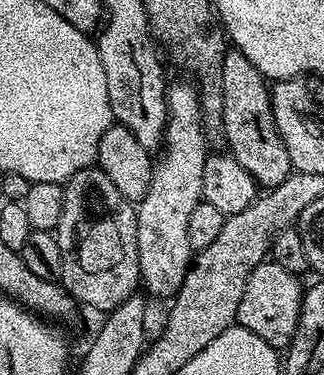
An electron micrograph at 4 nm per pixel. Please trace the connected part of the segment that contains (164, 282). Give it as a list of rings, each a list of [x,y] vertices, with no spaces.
[[[178,82],[175,86],[173,83],[166,95],[166,112],[164,149],[157,155],[159,158],[156,158],[148,192],[136,206],[136,248],[138,277],[144,290],[146,286],[145,293],[151,299],[170,300],[184,284],[184,276],[192,261],[188,244],[188,216],[192,216],[192,208],[203,201],[202,185],[208,149],[206,130],[202,127],[202,99],[195,87],[193,90],[186,82]]]

